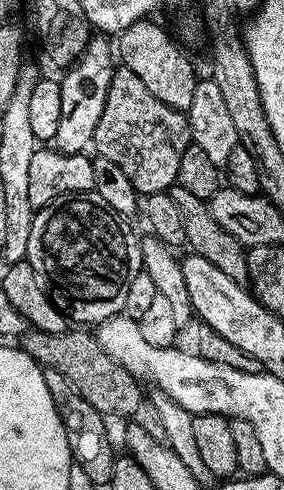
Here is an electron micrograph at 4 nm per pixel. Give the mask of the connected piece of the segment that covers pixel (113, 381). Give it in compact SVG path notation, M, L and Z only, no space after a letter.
M71 328L65 332L49 333L30 329L24 331L19 340L20 349L26 351L44 369L59 372L75 385L75 390L104 416L116 414L119 418L130 419L145 400L145 390L140 379L134 378L105 348L101 348L95 336L83 328Z

